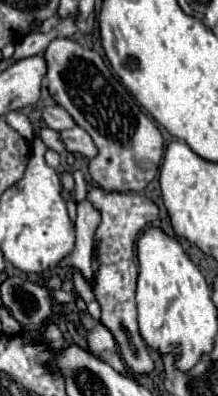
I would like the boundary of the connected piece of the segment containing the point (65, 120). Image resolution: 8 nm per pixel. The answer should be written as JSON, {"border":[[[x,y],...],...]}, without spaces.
{"border":[[[49,106],[49,108],[43,108],[41,118],[43,118],[43,122],[47,124],[47,128],[57,130],[57,132],[75,126],[73,118],[71,118],[71,116],[69,116],[61,106]]]}

